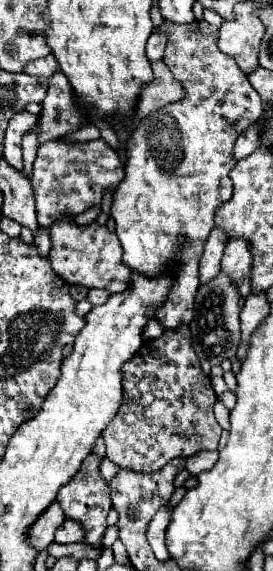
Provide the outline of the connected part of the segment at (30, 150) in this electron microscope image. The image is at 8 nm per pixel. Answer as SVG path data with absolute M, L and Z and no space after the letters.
M39 127L31 129L23 137L23 161L25 161L23 173L27 177L31 177L31 173L33 173L33 161L35 161L35 153L37 153L37 147L39 147L39 143L37 143L37 131L39 131Z

